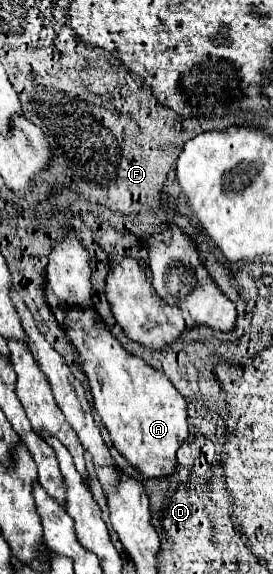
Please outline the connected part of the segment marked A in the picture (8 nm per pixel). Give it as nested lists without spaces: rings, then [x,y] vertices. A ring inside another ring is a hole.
[[[62,306],[62,328],[80,356],[80,366],[90,382],[94,410],[106,424],[114,448],[144,476],[162,478],[176,472],[176,450],[188,438],[186,400],[164,376],[142,358],[132,356],[98,322],[94,310]]]

